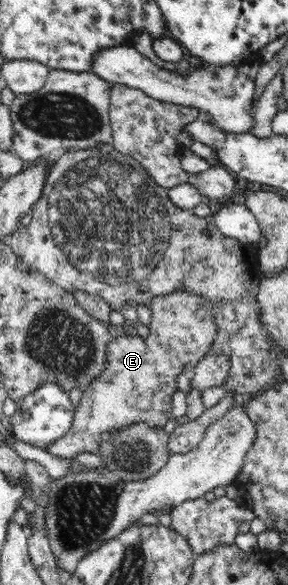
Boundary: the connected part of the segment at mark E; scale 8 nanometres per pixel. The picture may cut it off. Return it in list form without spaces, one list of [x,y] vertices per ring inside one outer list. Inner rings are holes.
[[[191,293],[155,297],[149,309],[152,315],[148,339],[143,340],[129,329],[127,335],[109,342],[103,375],[82,392],[71,429],[62,438],[41,447],[47,453],[61,459],[74,459],[83,451],[97,454],[101,435],[109,431],[141,422],[164,427],[172,417],[175,379],[179,374],[190,375],[202,357],[209,354],[209,345],[215,339],[215,322],[208,301]]]

